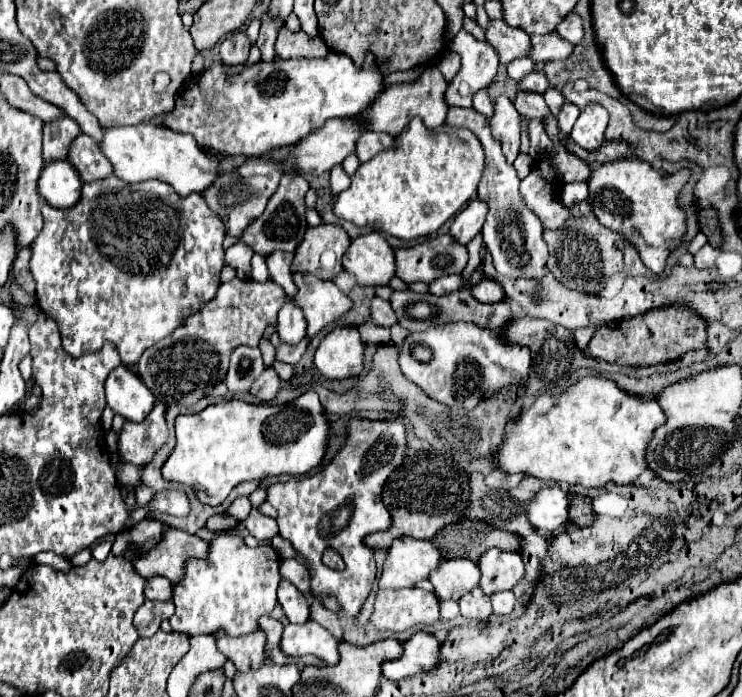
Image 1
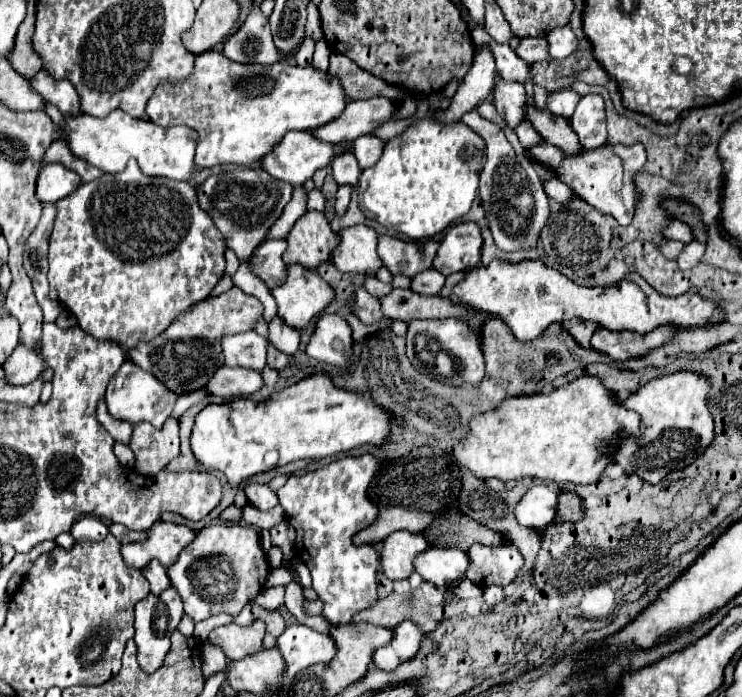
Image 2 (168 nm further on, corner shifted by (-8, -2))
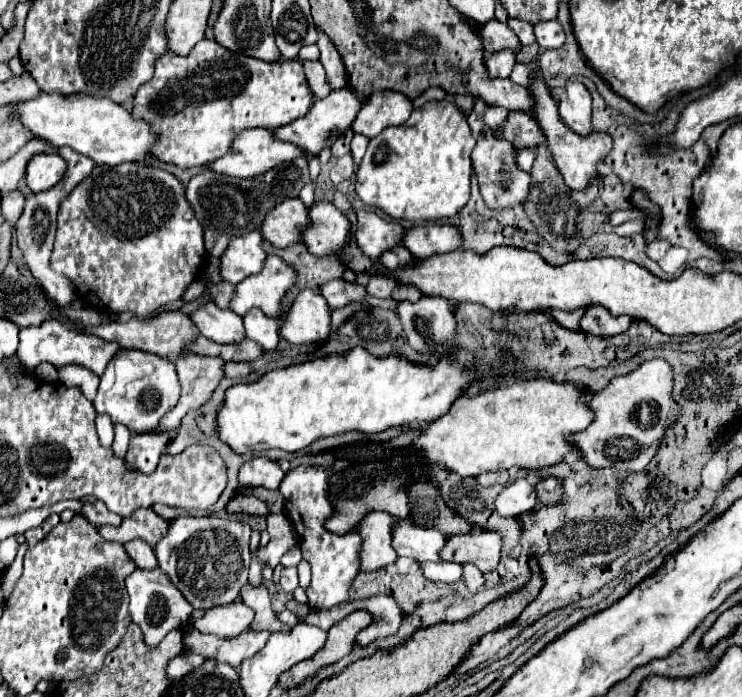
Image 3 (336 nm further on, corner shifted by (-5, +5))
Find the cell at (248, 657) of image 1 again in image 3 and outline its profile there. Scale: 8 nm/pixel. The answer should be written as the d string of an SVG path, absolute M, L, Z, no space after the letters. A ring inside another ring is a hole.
M234 601L230 605L220 605L206 609L204 617L196 619L192 625L200 633L218 635L218 637L234 637L250 627L254 611L246 607L242 601Z

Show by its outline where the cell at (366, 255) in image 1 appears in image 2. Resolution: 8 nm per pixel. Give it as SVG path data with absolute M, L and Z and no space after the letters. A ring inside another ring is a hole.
M351 226L339 230L341 244L335 248L331 262L341 272L357 272L365 276L375 276L383 266L377 254L379 234L369 226Z

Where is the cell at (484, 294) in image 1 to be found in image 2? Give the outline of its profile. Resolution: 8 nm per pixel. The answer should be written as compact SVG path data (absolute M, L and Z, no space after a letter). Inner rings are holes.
M493 260L489 266L469 270L465 280L453 288L451 298L503 318L513 334L523 342L537 338L551 322L567 322L571 318L591 320L601 326L609 326L609 330L633 332L647 332L661 324L697 328L717 322L713 318L715 306L703 300L695 290L677 298L667 298L657 294L639 274L629 274L617 288L585 288L577 286L557 270L547 268L539 260L519 264Z

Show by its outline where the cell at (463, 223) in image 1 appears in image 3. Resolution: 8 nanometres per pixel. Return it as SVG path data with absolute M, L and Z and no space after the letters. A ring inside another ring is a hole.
M412 225L404 229L402 243L416 259L448 253L462 247L462 237L452 225Z

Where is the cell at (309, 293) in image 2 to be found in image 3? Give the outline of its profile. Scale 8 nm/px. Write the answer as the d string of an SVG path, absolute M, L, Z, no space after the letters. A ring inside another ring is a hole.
M268 255L258 275L250 275L236 285L230 309L236 315L246 315L246 311L258 307L266 315L276 317L282 309L282 297L294 285L294 279L296 273L290 265L276 255Z

